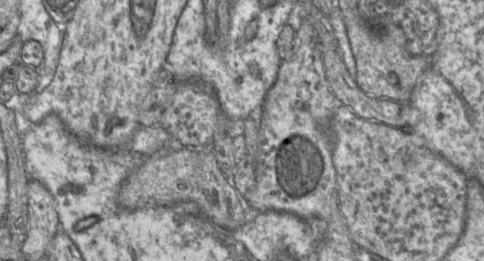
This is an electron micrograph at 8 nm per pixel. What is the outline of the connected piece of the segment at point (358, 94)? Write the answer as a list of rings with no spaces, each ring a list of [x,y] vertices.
[[[321,44],[320,46],[327,79],[335,96],[341,104],[350,108],[362,119],[385,124],[387,126],[406,128],[418,123],[420,120],[420,114],[408,103],[398,103],[388,99],[379,99],[369,96],[363,92],[358,87],[355,78],[353,78],[348,72],[340,54],[334,50],[324,49]]]

